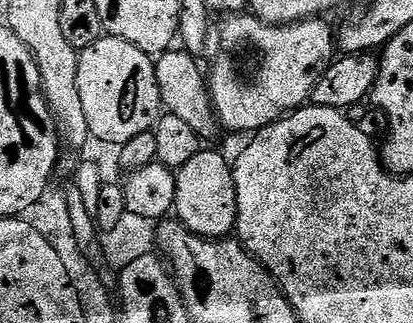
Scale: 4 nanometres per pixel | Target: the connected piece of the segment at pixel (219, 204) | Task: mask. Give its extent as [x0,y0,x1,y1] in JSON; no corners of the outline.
[174,150,238,237]

